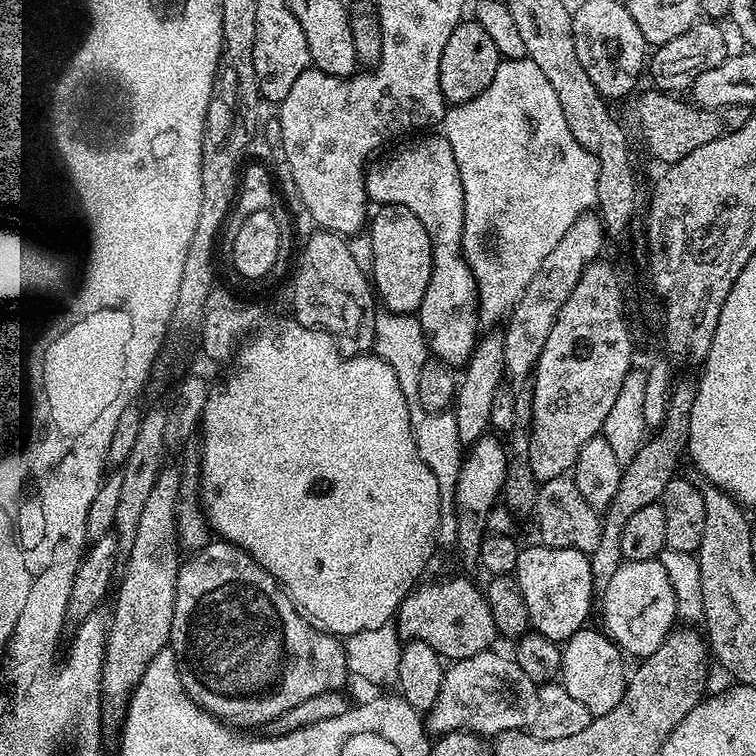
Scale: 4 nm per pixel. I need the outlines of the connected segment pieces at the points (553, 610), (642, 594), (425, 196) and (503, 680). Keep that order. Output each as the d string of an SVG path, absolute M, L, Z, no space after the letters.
M539 542L533 544L533 548L520 548L514 573L526 602L531 627L547 639L566 642L589 623L588 615L592 612L594 583L589 553L547 548Z
M659 559L624 560L613 574L613 578L609 580L609 584L602 589L602 596L604 596L603 631L621 653L629 657L632 655L636 656L635 658L643 658L654 654L654 650L662 646L662 642L677 623L675 620L678 620L678 609L674 598L674 586L670 586L670 578L666 578L666 570L661 566Z
M443 134L425 136L428 136L425 140L420 140L409 148L398 149L389 160L384 160L381 164L369 163L364 174L364 191L368 193L369 201L373 205L397 204L410 210L410 214L414 214L414 218L418 218L418 222L422 222L422 226L428 231L432 243L432 272L418 309L420 330L424 335L427 351L437 361L449 366L463 366L468 363L468 357L478 343L476 279L464 260L464 249L460 246L460 235L464 229L464 191L454 154L450 150L450 142Z
M496 651L479 652L445 667L438 698L426 713L429 733L471 730L481 737L495 738L502 732L514 732L525 727L526 713L534 696L534 683L519 669L511 655L503 656Z

